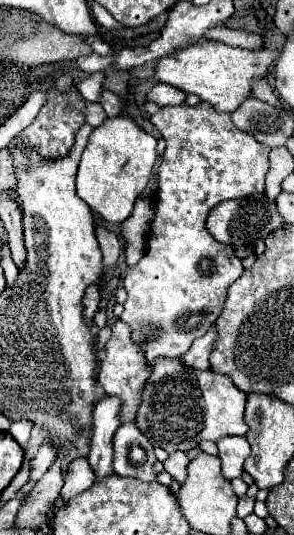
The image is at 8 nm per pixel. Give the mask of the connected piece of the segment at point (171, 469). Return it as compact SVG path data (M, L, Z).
M173 452L173 454L169 454L169 458L163 462L165 470L167 470L175 480L179 480L179 484L183 484L183 480L185 480L187 464L189 464L189 458L187 458L185 452Z

